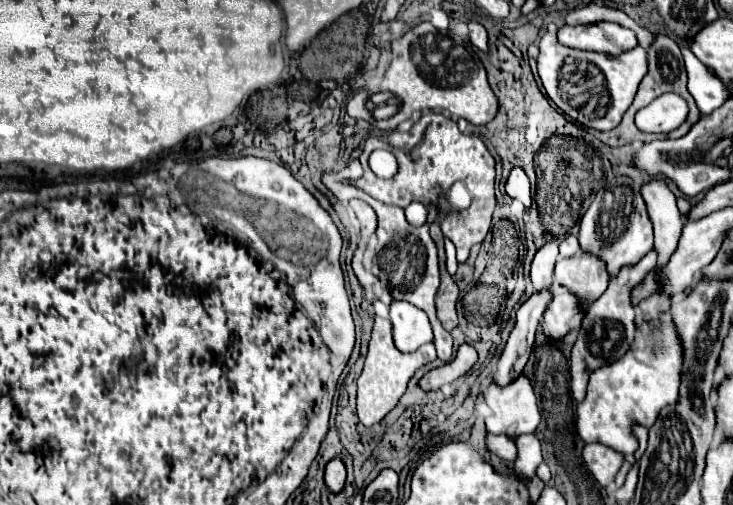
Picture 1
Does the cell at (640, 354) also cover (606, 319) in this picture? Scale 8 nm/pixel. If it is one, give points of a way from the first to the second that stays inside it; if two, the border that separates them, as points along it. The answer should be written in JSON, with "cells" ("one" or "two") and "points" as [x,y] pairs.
{"cells":"two","points":[[589,380],[590,374],[595,369],[620,361],[620,358],[623,358],[628,353],[628,350],[631,350],[631,345],[635,342],[638,324]]}

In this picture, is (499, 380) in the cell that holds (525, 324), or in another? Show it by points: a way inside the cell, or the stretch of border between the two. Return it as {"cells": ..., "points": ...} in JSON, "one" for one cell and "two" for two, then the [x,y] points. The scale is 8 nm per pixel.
{"cells":"one","points":[[503,373]]}

